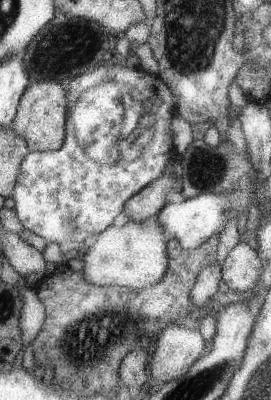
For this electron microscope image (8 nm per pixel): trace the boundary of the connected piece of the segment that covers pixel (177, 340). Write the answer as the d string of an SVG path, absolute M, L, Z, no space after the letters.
M167 326L158 336L156 350L149 358L151 375L150 379L160 384L165 384L169 380L178 379L179 376L186 375L191 370L191 366L202 356L207 342L200 332L195 331L195 327L186 329L184 326Z

